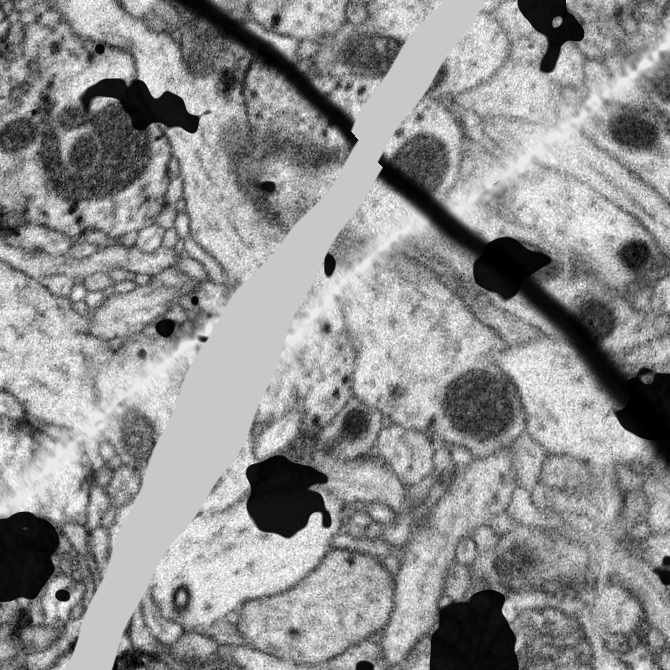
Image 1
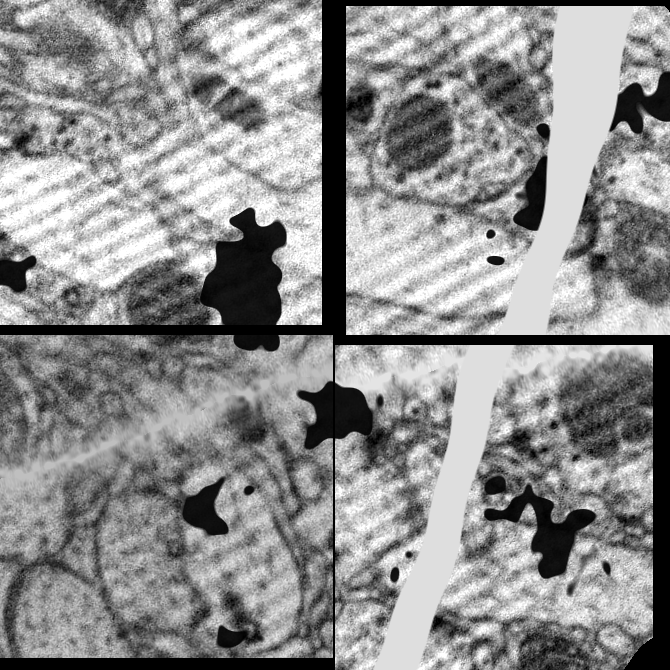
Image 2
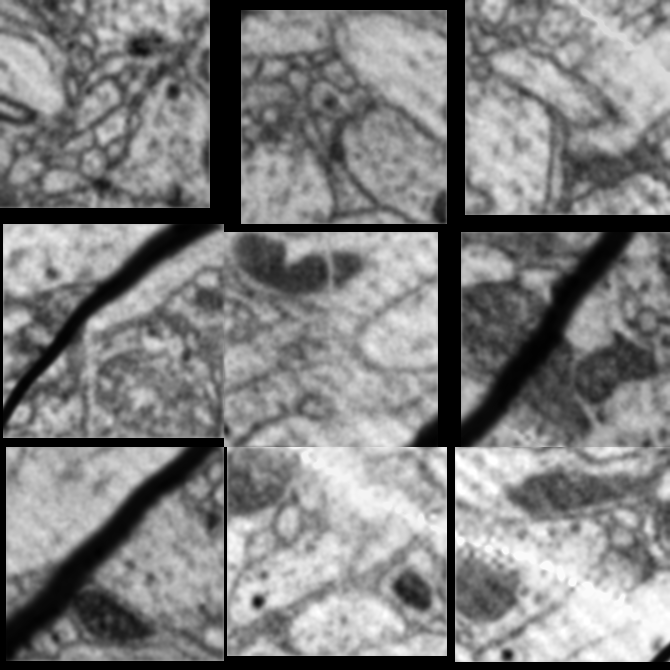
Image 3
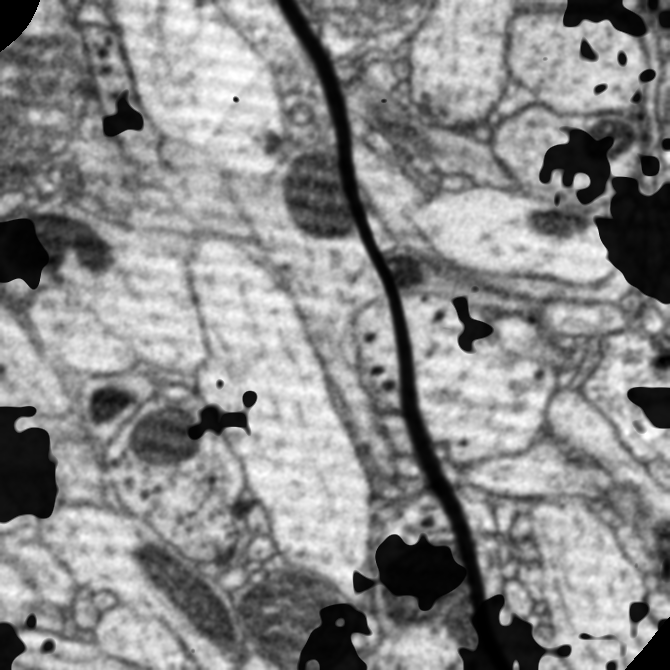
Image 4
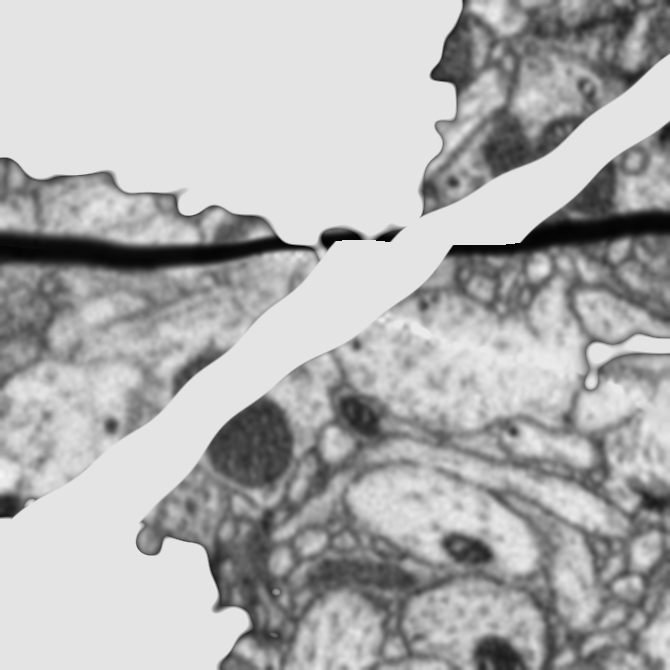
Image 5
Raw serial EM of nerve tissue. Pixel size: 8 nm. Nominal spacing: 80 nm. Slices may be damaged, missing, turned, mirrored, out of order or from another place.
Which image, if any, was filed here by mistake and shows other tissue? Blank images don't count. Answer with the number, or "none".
none

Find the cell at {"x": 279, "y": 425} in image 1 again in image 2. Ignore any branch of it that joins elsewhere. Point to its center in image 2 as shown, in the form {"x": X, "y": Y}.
{"x": 308, "y": 483}

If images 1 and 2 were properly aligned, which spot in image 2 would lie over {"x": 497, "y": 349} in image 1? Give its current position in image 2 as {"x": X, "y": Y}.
{"x": 194, "y": 254}

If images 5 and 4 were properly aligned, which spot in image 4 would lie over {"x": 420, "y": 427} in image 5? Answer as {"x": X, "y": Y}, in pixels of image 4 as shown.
{"x": 435, "y": 298}

